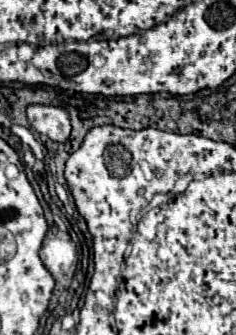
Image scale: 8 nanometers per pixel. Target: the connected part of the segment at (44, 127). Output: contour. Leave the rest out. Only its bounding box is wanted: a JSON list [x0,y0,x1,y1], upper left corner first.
[26,104,70,142]

